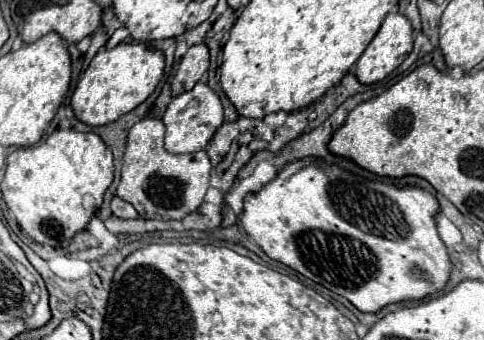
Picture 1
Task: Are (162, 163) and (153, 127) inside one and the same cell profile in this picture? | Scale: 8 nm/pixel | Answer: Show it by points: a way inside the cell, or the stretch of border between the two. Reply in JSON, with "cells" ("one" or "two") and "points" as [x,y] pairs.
{"cells":"one","points":[[145,147]]}

